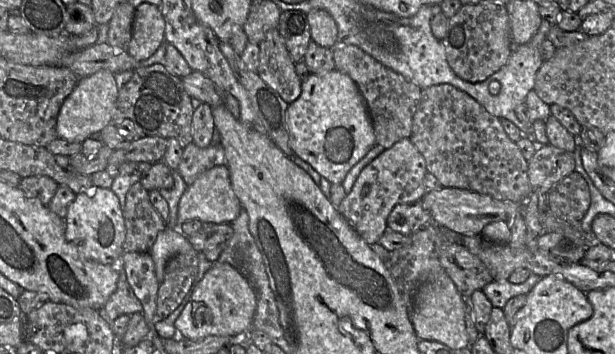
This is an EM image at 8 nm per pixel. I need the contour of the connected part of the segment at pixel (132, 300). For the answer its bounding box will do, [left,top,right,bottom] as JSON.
[99,265,143,322]

